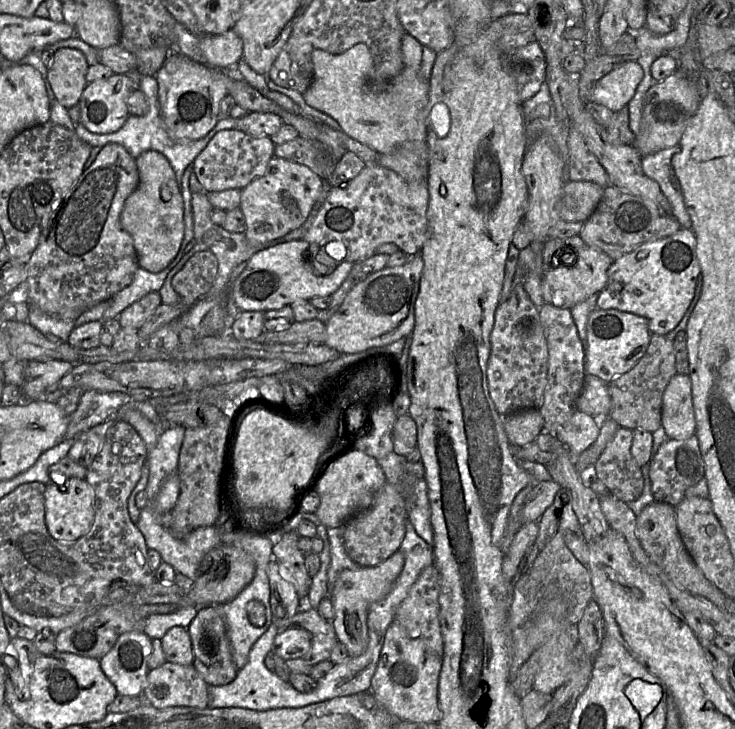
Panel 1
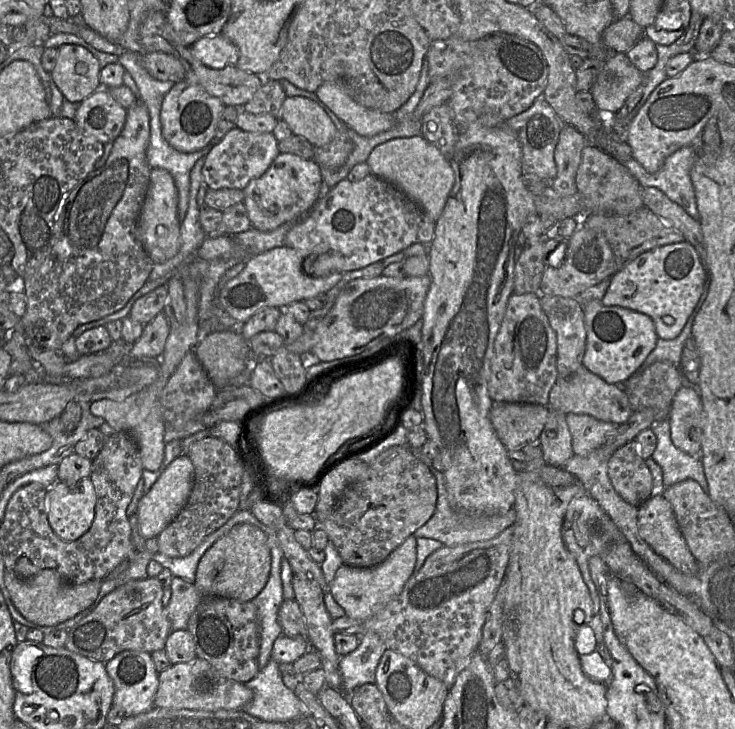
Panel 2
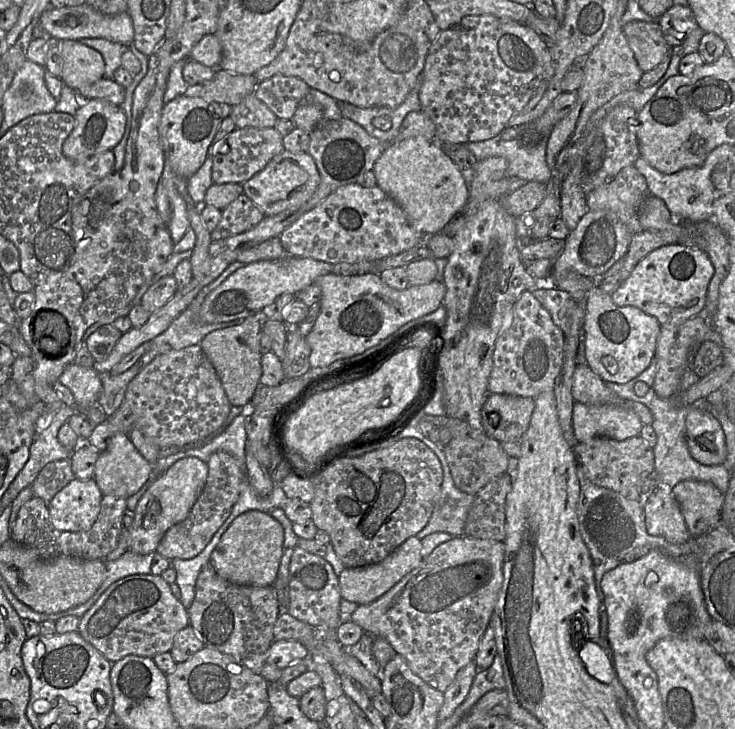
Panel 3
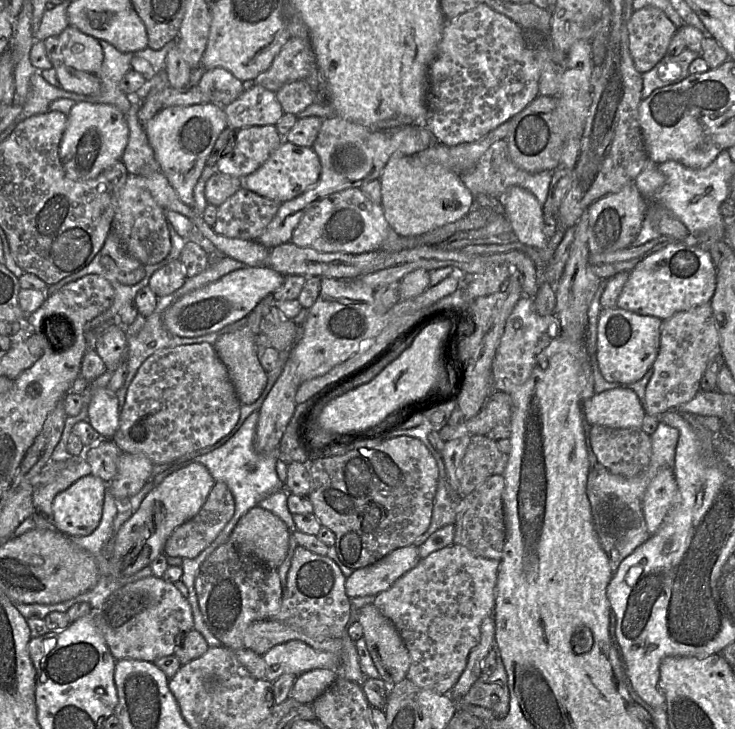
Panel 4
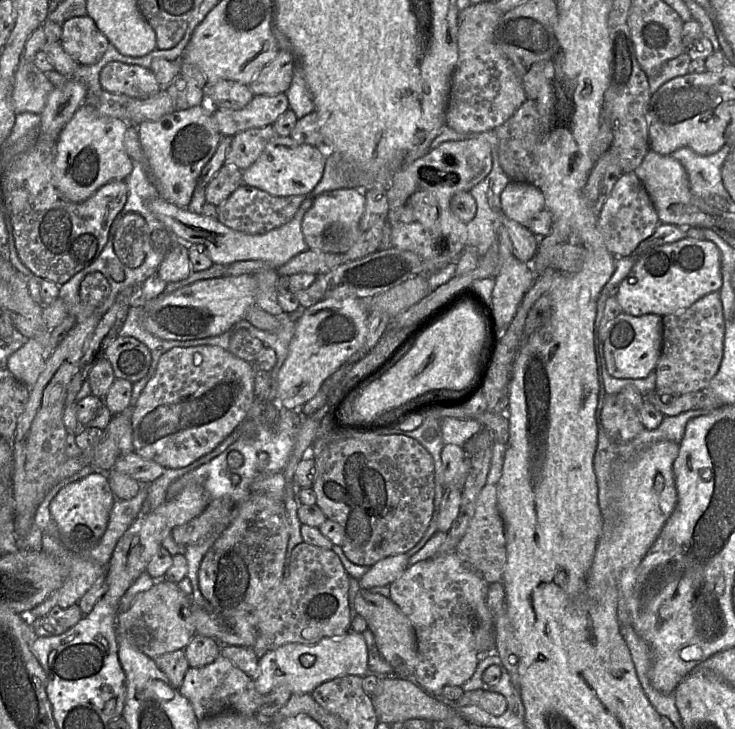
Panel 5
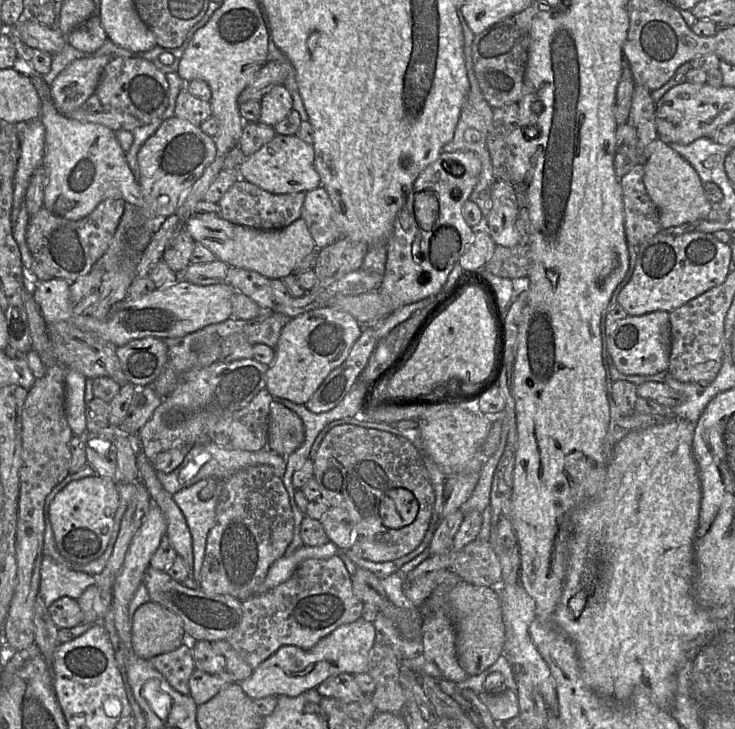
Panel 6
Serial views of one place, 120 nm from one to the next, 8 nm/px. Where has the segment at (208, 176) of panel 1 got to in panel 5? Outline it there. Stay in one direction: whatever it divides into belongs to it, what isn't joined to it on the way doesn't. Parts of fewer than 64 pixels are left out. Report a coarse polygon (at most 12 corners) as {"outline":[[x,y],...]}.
{"outline":[[273,126],[234,135],[225,165],[246,170],[276,135]]}

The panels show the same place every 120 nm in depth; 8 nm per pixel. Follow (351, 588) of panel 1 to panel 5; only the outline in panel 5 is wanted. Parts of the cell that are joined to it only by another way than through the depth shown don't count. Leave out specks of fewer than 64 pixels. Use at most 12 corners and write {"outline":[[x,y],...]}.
{"outline":[[402,553],[379,560],[360,587],[390,586],[408,568]]}

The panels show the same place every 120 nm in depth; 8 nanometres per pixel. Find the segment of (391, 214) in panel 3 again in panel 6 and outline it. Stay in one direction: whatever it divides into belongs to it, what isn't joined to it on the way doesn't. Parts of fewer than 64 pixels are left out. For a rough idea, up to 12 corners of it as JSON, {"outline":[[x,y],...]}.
{"outline":[[320,186],[305,194],[301,217],[317,250],[341,239]]}

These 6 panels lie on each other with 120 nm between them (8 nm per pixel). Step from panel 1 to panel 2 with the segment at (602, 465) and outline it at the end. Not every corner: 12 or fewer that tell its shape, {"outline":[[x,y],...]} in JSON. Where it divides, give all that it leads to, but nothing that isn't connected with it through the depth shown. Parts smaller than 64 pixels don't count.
{"outline":[[636,440],[612,454],[608,475],[634,506],[652,496]]}

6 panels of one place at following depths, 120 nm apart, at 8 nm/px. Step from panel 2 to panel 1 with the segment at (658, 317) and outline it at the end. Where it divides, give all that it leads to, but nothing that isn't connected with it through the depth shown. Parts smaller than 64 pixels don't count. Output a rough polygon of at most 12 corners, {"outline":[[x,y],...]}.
{"outline":[[692,230],[613,261],[597,308],[680,323],[701,273]]}

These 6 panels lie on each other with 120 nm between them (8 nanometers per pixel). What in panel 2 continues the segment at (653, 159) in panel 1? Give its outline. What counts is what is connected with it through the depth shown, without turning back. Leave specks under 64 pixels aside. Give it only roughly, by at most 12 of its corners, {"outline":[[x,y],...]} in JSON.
{"outline":[[678,149],[656,173],[625,164],[643,187],[655,187],[699,220],[690,171],[699,149]]}

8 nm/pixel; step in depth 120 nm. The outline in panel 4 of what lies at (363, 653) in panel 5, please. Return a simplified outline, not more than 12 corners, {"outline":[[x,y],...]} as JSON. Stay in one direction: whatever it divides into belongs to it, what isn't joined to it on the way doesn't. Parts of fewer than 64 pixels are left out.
{"outline":[[293,640],[263,655],[265,680],[315,669],[337,674],[340,658]]}

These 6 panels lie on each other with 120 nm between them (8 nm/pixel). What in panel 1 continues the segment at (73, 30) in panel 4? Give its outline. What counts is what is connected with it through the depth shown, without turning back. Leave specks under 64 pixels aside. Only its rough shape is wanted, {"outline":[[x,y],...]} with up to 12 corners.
{"outline":[[83,52],[54,53],[48,79],[56,100],[69,109],[87,86]]}

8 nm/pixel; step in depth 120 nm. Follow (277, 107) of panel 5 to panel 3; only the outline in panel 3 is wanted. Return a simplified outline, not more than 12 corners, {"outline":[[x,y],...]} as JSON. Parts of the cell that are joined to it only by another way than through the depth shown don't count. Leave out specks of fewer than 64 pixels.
{"outline":[[254,93],[226,109],[237,128],[272,128],[278,119]]}

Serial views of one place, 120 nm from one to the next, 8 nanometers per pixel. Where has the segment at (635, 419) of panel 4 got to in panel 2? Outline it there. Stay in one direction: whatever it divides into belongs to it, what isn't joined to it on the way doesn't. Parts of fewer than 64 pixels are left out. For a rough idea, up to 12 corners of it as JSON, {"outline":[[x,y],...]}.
{"outline":[[566,414],[575,455],[605,445],[618,425],[587,414]]}

